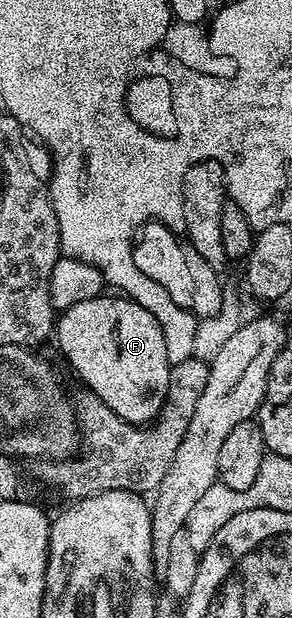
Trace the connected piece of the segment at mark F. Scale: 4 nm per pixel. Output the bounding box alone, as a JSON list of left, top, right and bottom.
[53,294,173,426]

